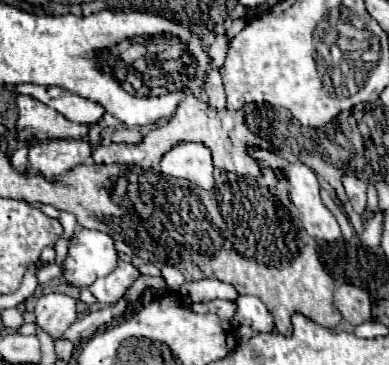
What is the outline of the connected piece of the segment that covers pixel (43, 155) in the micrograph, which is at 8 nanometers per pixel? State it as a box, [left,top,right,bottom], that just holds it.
[29,140,91,180]

